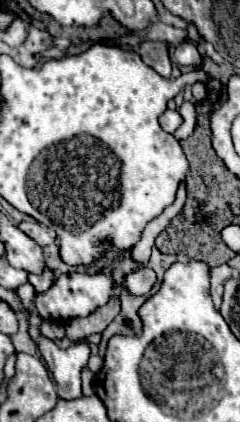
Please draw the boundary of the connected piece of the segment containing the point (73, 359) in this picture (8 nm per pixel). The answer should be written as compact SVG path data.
M24 283L24 285L20 285L20 287L16 289L16 295L24 301L24 309L28 309L28 313L26 313L26 319L28 319L28 325L30 325L28 333L30 333L32 341L36 343L36 347L40 349L40 355L44 357L50 375L54 377L54 383L56 383L56 387L58 387L58 395L60 395L62 399L76 399L76 397L80 397L80 395L82 395L81 372L82 367L88 363L90 357L90 345L82 341L79 344L73 344L71 347L68 347L68 349L60 349L54 341L50 341L48 337L44 337L44 335L40 333L40 326L43 319L39 316L38 309L36 309L36 305L34 305L34 297L36 297L36 293L34 293L32 283Z

